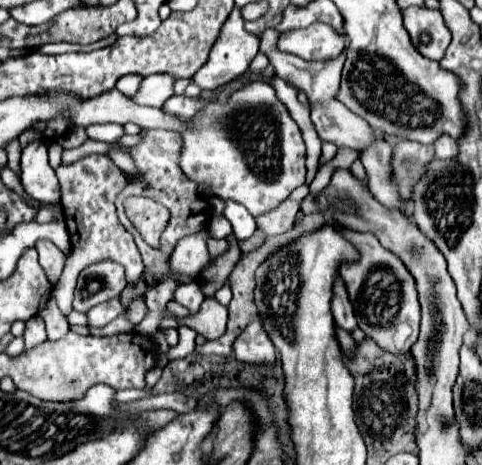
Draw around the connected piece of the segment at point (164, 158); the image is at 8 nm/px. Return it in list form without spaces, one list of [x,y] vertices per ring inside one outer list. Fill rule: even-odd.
[[[143,130],[143,140],[131,150],[131,156],[137,164],[137,168],[143,172],[145,180],[143,182],[137,182],[137,180],[129,180],[129,184],[125,186],[125,190],[119,194],[117,198],[117,214],[119,214],[119,220],[121,224],[135,236],[135,242],[141,250],[141,256],[143,256],[143,262],[145,262],[145,268],[149,268],[153,272],[153,276],[157,280],[161,280],[169,268],[167,268],[167,260],[169,260],[169,254],[175,246],[175,242],[187,234],[193,234],[193,232],[199,232],[207,220],[209,220],[209,204],[203,202],[199,204],[199,194],[197,194],[197,184],[187,180],[185,174],[181,172],[179,168],[179,152],[181,152],[181,136],[177,132],[169,132],[169,130]],[[131,196],[145,196],[145,198],[153,198],[161,204],[167,206],[167,210],[171,210],[171,224],[163,230],[161,234],[161,248],[155,250],[151,248],[143,238],[141,234],[137,232],[137,228],[131,224],[131,220],[125,216],[125,208],[123,208],[123,200],[125,198],[131,198]]]

